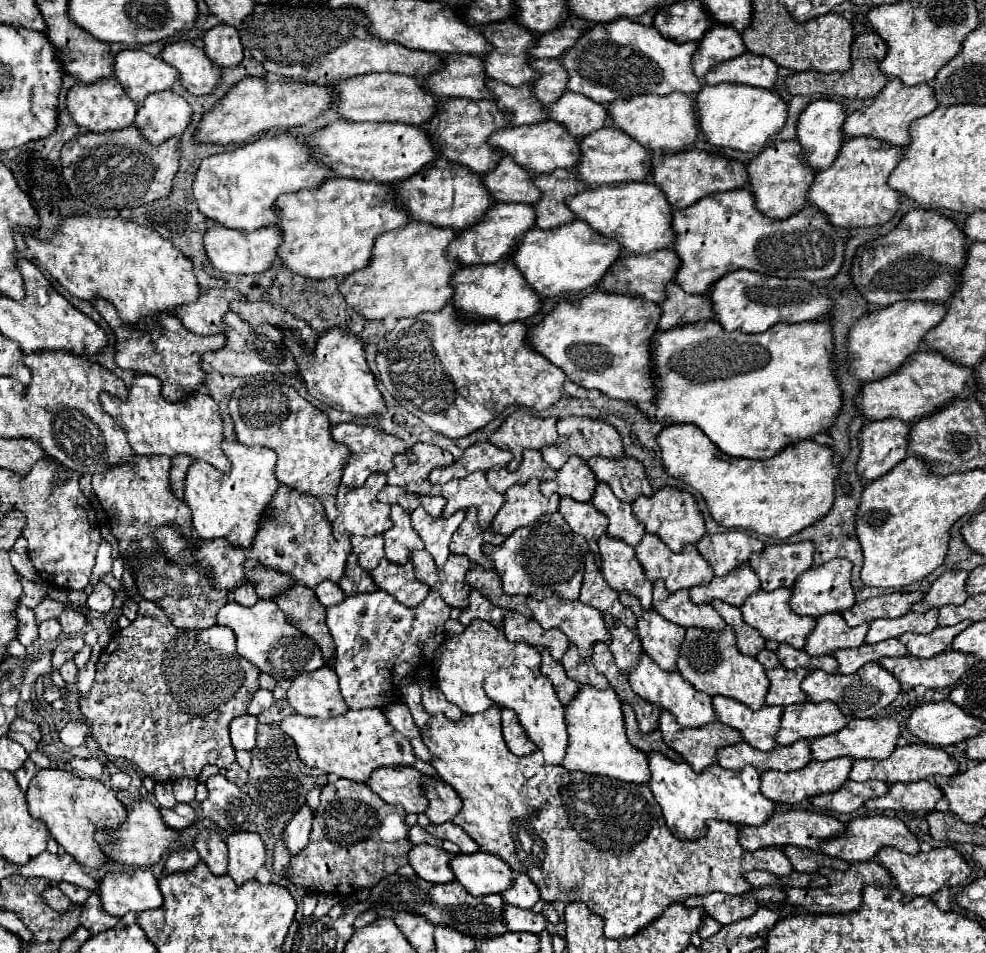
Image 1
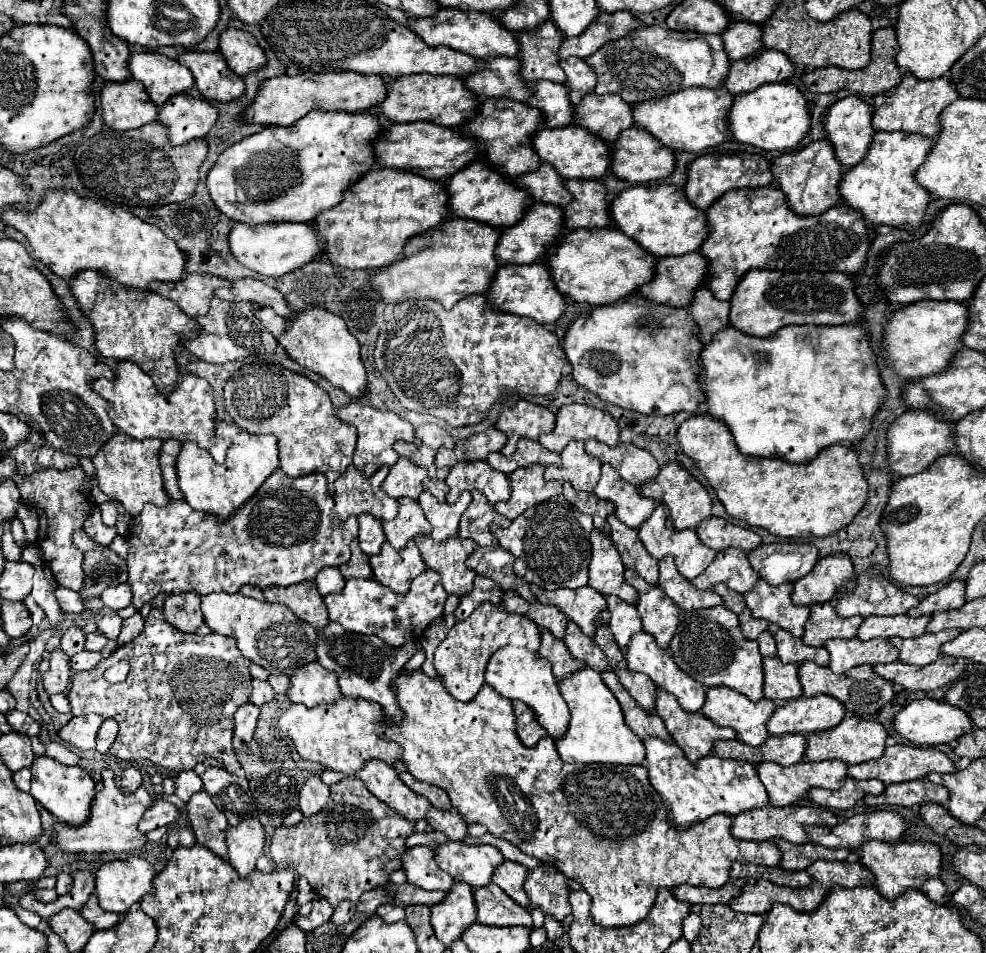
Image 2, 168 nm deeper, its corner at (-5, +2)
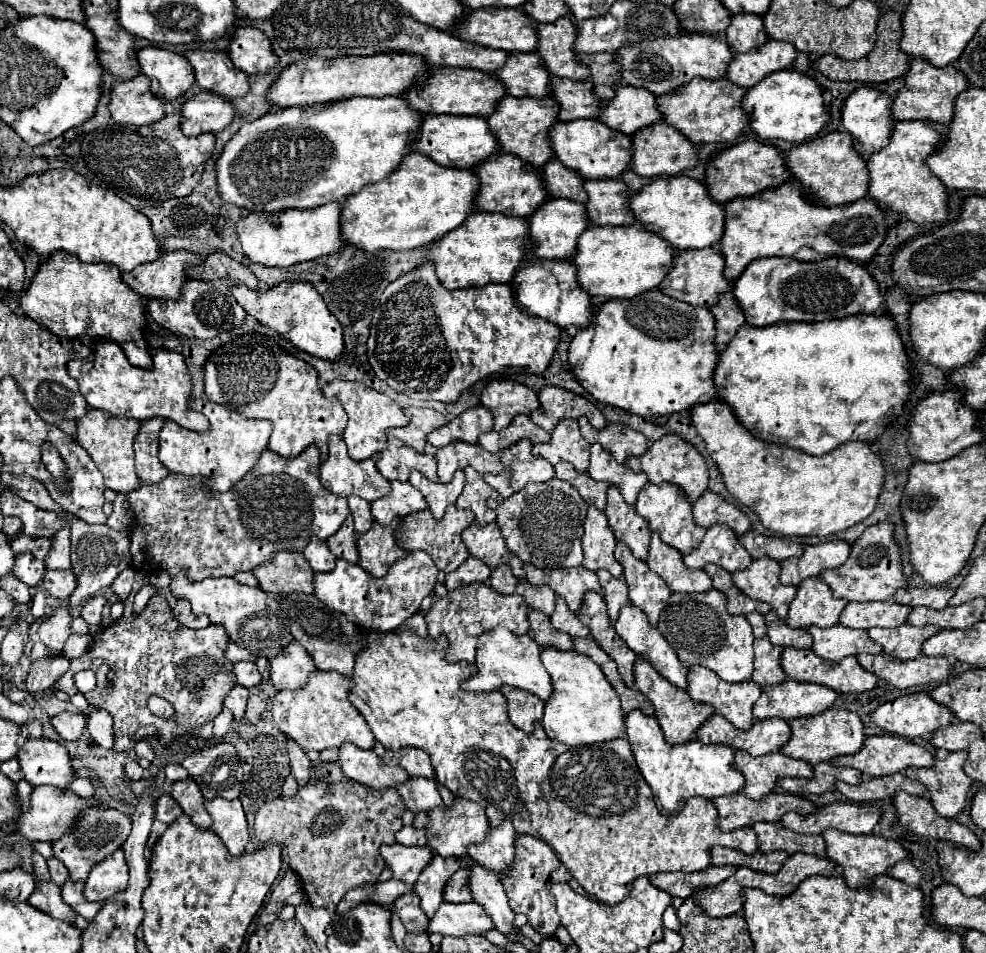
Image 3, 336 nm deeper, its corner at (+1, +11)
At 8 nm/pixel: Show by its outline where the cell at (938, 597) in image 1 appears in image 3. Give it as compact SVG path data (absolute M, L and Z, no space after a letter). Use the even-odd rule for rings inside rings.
M929 586L929 588L911 588L911 590L899 590L895 594L895 602L907 604L911 608L915 606L927 606L941 610L949 604L949 598L955 594L953 588L943 586Z

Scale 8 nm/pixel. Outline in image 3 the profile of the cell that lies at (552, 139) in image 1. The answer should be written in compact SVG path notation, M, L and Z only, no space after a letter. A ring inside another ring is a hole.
M581 118L573 122L557 120L549 130L549 144L555 158L567 168L575 170L585 180L587 178L589 180L591 178L617 178L623 170L627 170L627 164L633 154L631 136L615 132L595 118Z

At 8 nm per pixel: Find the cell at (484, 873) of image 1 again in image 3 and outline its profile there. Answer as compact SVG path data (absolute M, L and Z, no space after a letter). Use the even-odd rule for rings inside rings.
M457 798L453 808L445 808L445 810L435 808L435 810L431 810L429 812L429 822L427 822L425 830L427 830L427 846L435 854L439 854L441 858L453 856L453 858L463 860L465 864L469 864L471 856L469 856L467 848L471 844L481 844L481 840L485 840L485 836L489 834L491 826L489 826L487 816L485 816L485 812L483 812L481 806L477 806L477 804L469 802L469 800Z

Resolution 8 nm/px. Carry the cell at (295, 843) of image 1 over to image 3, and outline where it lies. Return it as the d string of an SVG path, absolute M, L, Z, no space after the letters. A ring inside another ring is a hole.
M289 740L287 748L289 748L289 756L291 756L291 774L295 776L297 784L303 786L303 784L307 784L311 780L313 764L311 764L309 756L293 740Z

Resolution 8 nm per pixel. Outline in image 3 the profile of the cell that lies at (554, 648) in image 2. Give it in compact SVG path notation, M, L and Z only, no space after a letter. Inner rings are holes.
M529 612L529 638L533 638L541 648L559 648L559 650L573 650L573 638L569 638L565 632L557 632L549 618L543 612Z

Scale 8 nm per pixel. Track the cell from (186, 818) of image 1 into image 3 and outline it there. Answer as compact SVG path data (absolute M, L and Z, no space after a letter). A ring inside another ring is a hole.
M95 808L85 812L81 822L77 824L77 830L73 830L71 834L65 834L61 840L53 844L53 852L55 852L55 858L59 858L71 870L71 880L83 882L87 880L89 870L95 864L99 864L105 856L109 856L111 852L123 846L129 832L131 832L131 816L113 808Z

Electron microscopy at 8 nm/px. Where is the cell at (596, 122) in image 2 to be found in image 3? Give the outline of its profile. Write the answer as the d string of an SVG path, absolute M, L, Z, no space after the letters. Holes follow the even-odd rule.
M615 84L613 90L615 90L613 100L603 102L601 112L597 116L597 120L607 124L609 128L631 136L639 128L651 126L661 120L661 112L657 110L655 104L655 94L643 88L623 84Z

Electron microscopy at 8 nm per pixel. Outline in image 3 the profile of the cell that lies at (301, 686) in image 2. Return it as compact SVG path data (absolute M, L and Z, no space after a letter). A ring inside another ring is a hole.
M291 642L275 658L271 658L271 684L277 690L303 688L317 666L301 644Z

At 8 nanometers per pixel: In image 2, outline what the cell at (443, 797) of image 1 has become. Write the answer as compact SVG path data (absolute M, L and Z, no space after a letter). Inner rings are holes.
M401 773L399 777L401 777L401 781L403 781L409 789L413 789L415 793L427 797L427 799L431 801L431 805L435 805L435 807L451 807L449 797L447 797L447 793L445 793L441 787L431 785L431 783L423 783L423 781L415 779L411 773Z

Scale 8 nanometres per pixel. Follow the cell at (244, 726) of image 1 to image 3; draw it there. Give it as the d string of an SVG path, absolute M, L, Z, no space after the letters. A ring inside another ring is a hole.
M235 686L225 698L225 708L229 708L233 712L235 720L243 720L247 700L249 700L249 690L243 686Z

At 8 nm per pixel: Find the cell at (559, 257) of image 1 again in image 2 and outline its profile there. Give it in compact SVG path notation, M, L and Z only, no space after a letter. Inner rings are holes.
M617 227L605 229L575 229L567 233L555 247L553 255L545 257L557 289L575 303L611 305L641 285L649 283L655 275L657 257L647 253L637 241L627 237Z

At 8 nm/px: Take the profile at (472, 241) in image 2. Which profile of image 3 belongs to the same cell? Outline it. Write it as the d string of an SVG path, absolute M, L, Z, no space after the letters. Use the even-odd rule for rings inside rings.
M471 212L459 228L433 242L425 256L425 262L431 262L435 266L437 278L445 290L485 286L489 282L509 282L519 264L525 260L527 228L529 226L525 218Z

